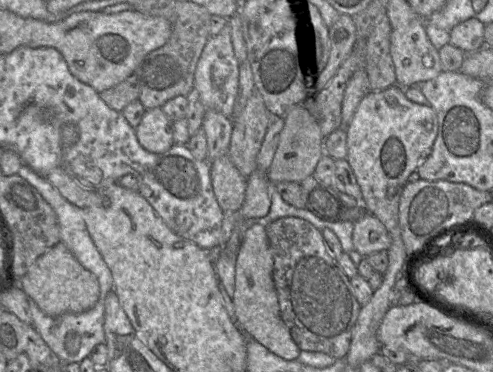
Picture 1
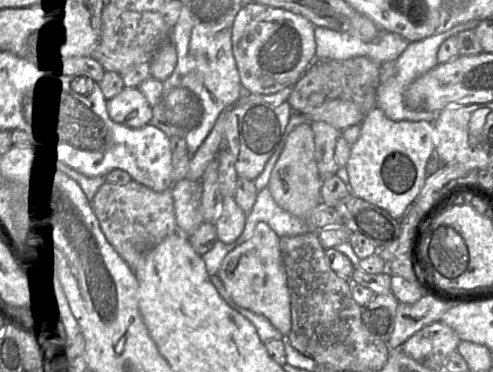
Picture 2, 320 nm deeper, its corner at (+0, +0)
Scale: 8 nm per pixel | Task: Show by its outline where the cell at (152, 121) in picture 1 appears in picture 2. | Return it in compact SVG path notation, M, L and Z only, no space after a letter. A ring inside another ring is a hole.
M138 88L124 90L108 101L110 118L125 127L139 129L150 124L152 107Z

